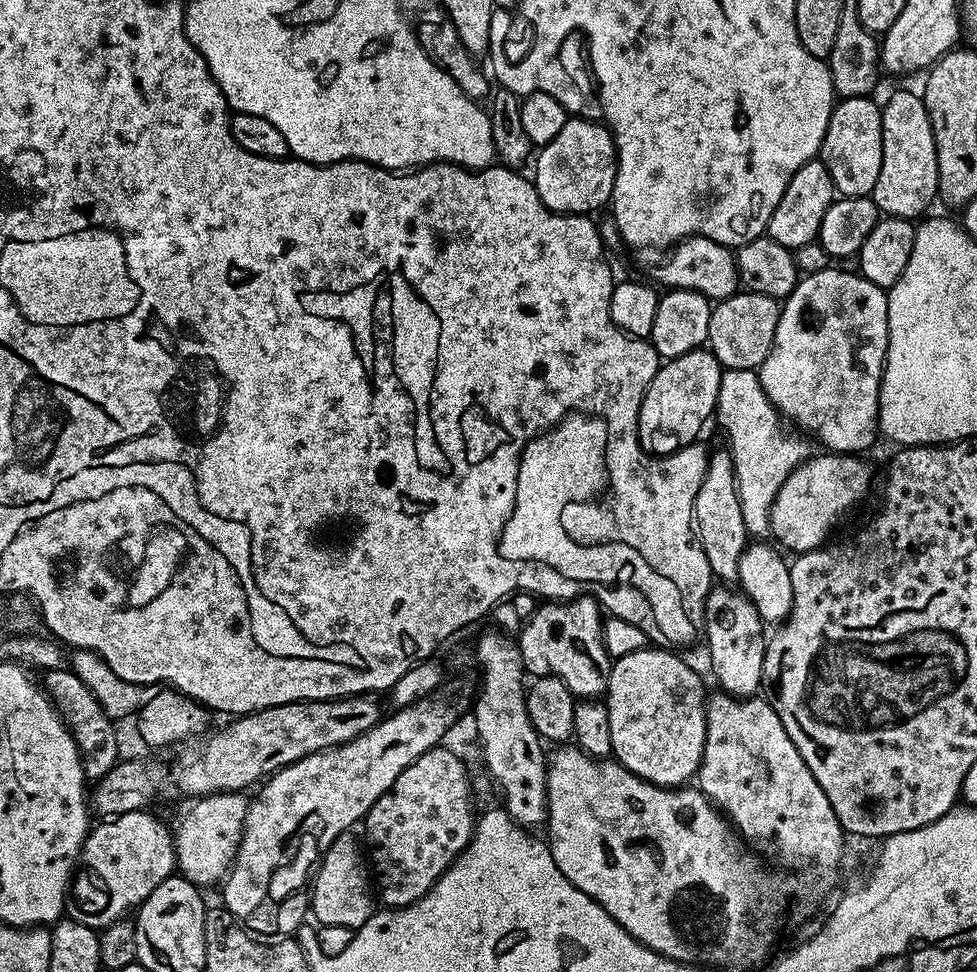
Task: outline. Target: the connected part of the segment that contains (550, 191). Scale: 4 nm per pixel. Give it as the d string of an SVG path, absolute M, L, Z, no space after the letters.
M569 118L566 126L562 126L562 130L558 130L558 135L535 153L534 183L542 202L552 212L592 214L595 208L600 208L603 204L605 207L612 199L614 178L616 177L616 144L612 141L611 131L603 123L595 124L592 120L595 119Z

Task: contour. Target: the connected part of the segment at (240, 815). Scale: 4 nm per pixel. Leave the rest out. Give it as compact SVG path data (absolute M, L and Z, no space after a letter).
M243 791L215 792L212 796L202 796L184 816L184 821L174 832L176 841L176 867L197 886L219 885L236 858L236 851L242 838L246 822L249 797Z

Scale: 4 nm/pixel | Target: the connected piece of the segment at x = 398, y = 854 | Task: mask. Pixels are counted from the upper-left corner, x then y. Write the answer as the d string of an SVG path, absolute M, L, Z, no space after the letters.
M444 747L432 748L406 766L362 821L366 856L384 908L404 908L421 900L472 840L474 815L468 772Z

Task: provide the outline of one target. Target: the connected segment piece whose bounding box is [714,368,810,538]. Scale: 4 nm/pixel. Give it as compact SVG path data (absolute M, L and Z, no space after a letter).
M725 368L721 371L714 416L728 431L726 447L734 462L738 498L742 502L742 522L746 522L749 537L767 537L774 498L782 488L782 482L790 478L799 464L809 459L809 441L785 423L770 398L766 398L759 375L750 368Z

